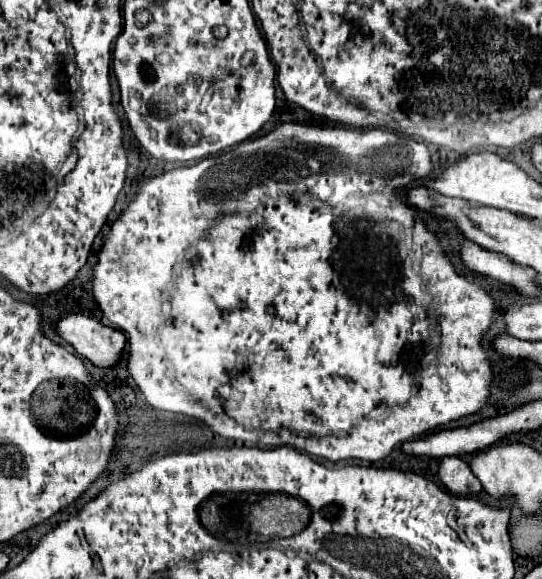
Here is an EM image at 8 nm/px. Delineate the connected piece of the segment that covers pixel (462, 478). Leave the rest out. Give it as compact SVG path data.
M449 456L449 458L441 460L439 480L447 486L449 492L459 494L459 496L479 494L483 490L481 482L473 476L469 464L457 456Z

